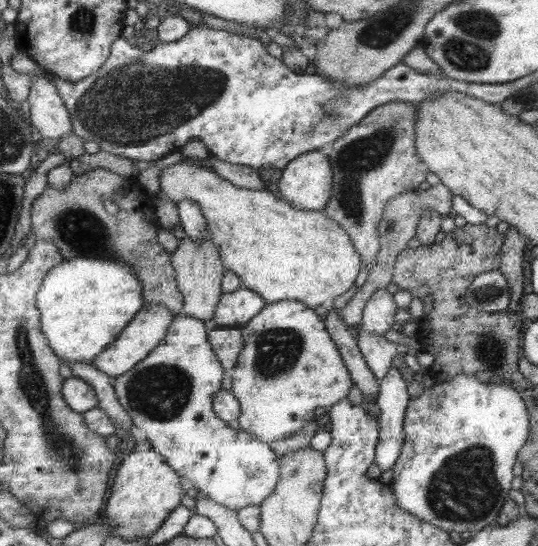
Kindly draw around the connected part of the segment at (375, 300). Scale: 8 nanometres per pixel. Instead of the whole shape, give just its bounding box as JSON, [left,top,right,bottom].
[358,289,397,336]

